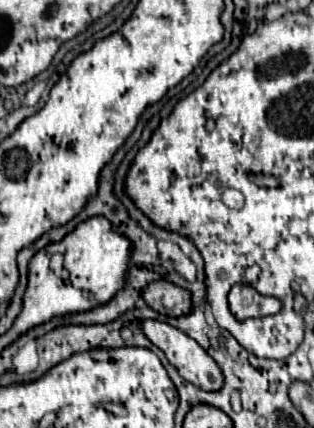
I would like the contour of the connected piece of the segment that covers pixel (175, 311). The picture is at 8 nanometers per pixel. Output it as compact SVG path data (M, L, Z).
M157 280L147 284L141 292L145 304L165 316L183 316L191 310L191 294L187 290L171 284L169 280Z

